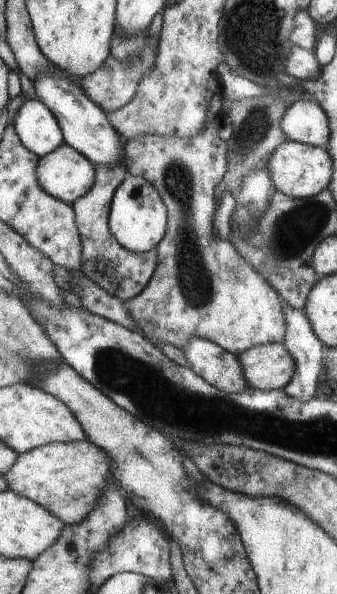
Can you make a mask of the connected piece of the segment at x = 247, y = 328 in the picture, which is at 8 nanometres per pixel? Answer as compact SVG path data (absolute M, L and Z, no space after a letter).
M220 91L209 107L208 123L195 137L181 139L175 135L147 134L124 145L128 174L139 175L156 186L168 206L168 225L163 241L157 246L159 265L154 277L139 295L123 302L123 307L137 325L135 332L141 332L150 342L163 341L181 349L188 345L189 339L205 337L238 356L256 345L282 343L287 333L287 319L280 292L237 251L230 239L215 239L213 219L220 204L216 190L228 170L229 146L219 135L223 103Z

